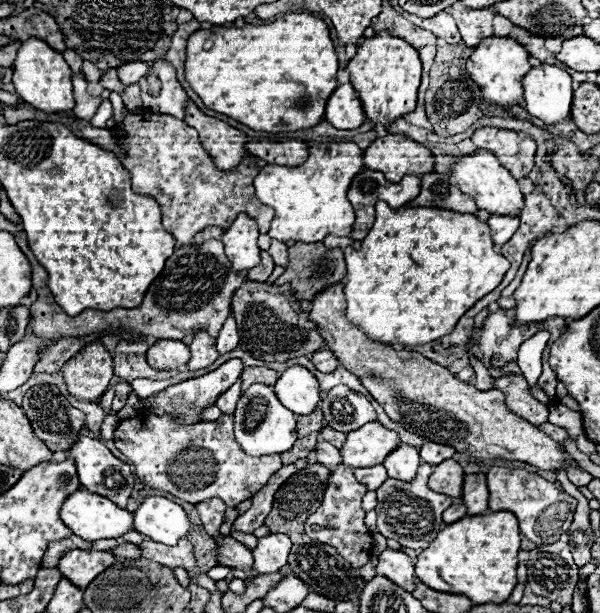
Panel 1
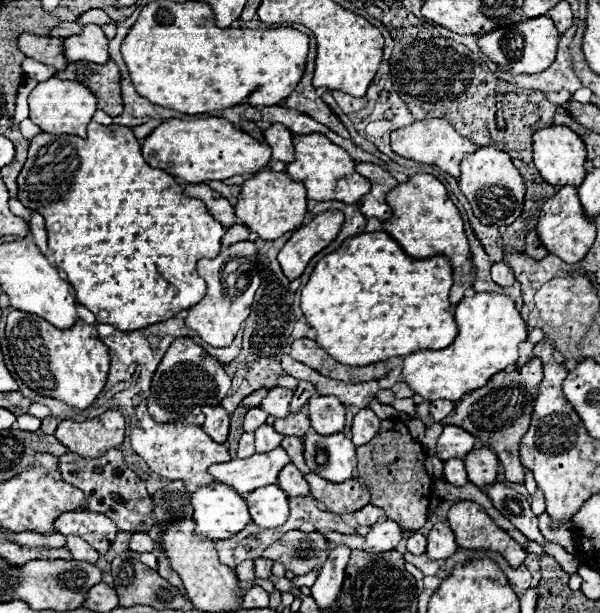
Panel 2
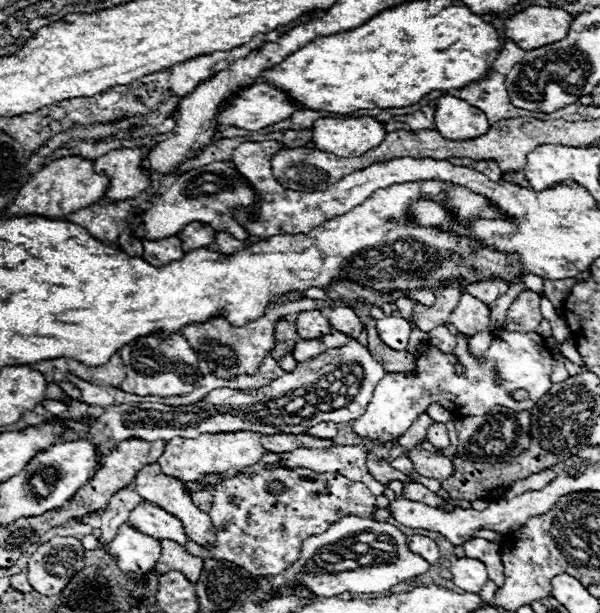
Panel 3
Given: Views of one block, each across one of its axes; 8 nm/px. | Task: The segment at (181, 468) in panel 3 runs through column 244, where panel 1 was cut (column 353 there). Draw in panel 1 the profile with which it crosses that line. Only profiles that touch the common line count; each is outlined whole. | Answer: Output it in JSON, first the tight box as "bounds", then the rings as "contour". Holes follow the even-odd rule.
{"bounds":[340,422,400,468],"contour":[[[368,422],[346,436],[346,444],[340,450],[342,464],[352,468],[382,464],[384,458],[400,444],[400,436],[394,430],[384,428],[380,422]]]}

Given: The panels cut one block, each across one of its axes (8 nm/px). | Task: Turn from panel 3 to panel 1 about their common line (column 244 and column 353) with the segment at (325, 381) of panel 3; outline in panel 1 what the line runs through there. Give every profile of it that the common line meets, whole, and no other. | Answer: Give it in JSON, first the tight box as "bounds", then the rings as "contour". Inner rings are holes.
{"bounds":[322,384,376,434],"contour":[[[344,384],[334,386],[322,402],[324,422],[344,434],[376,420],[376,410],[366,396],[350,390]]]}

